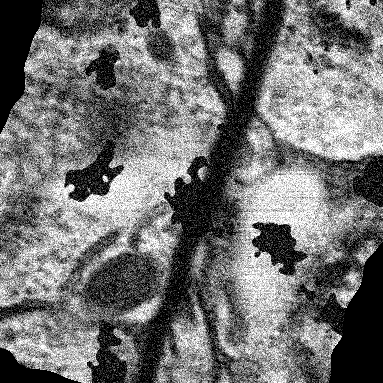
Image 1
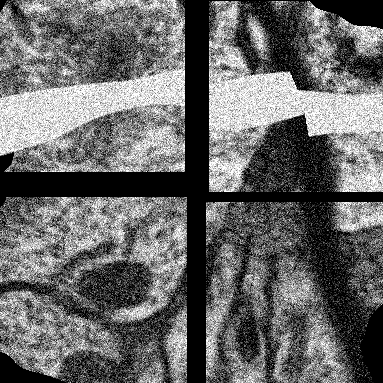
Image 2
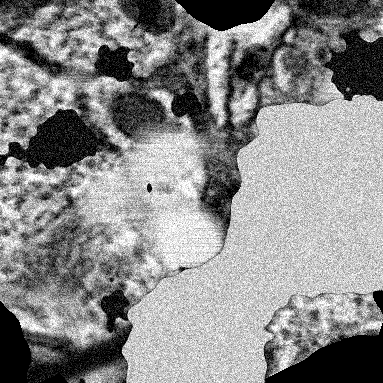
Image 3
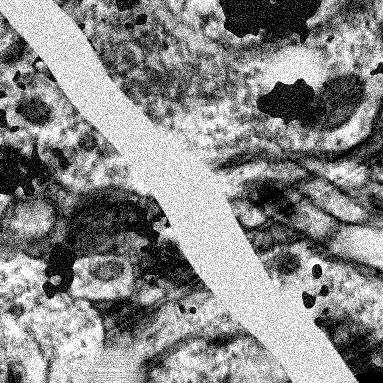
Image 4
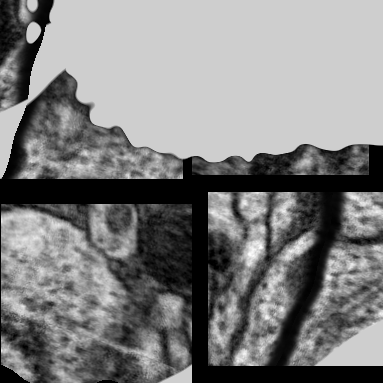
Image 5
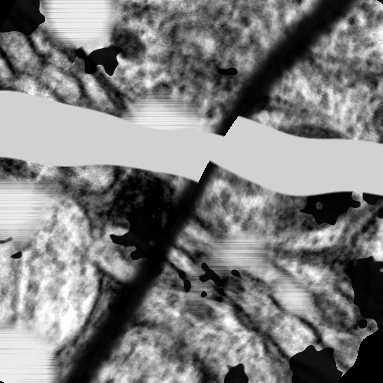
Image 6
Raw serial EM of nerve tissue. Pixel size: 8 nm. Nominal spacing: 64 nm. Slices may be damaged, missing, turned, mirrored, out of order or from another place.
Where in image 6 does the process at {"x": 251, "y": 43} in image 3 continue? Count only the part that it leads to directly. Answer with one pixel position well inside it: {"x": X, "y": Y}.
{"x": 250, "y": 294}

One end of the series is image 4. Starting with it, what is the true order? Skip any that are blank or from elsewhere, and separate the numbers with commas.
4, 6, 5, 1, 2, 3

